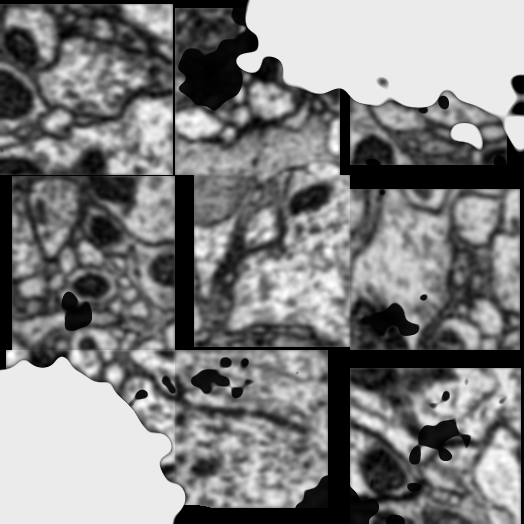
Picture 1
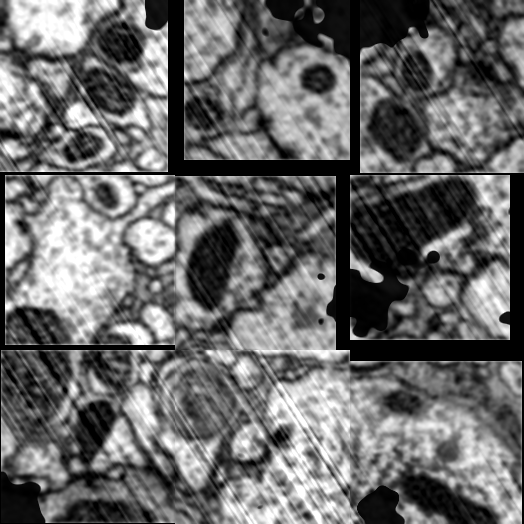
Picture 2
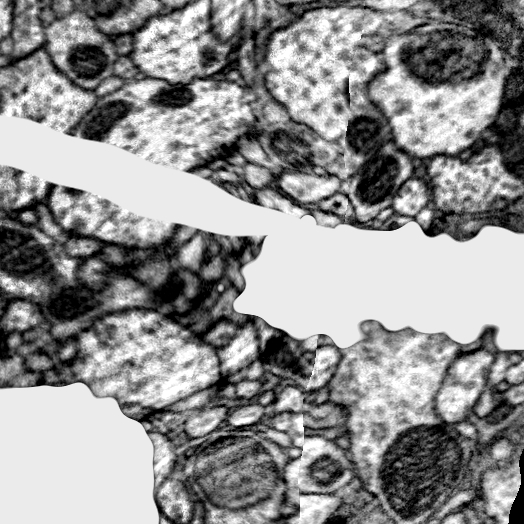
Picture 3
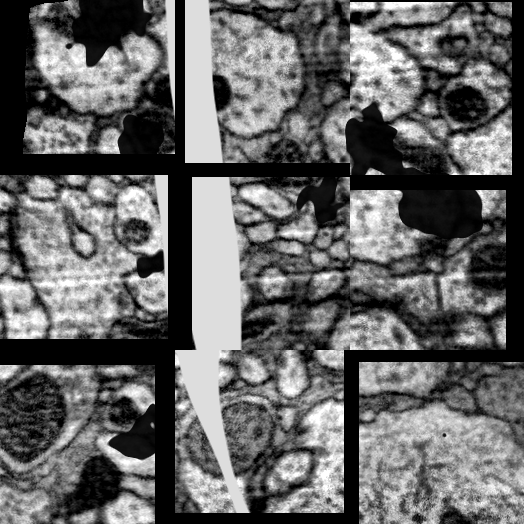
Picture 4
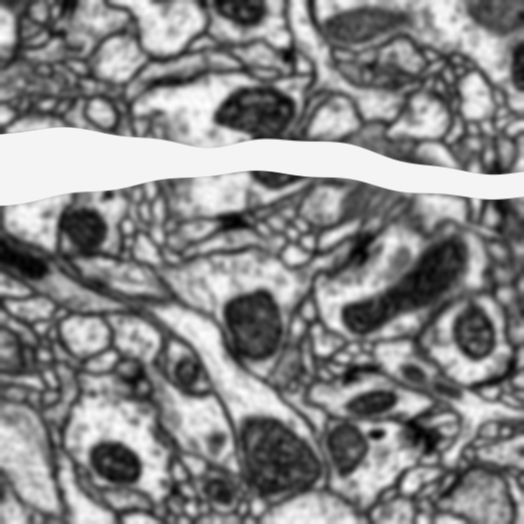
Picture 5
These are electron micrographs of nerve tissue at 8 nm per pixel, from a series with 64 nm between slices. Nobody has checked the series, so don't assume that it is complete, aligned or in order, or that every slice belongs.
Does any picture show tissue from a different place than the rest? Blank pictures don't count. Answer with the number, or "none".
5

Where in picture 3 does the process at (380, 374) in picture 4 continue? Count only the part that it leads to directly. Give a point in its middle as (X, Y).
(145, 361)

